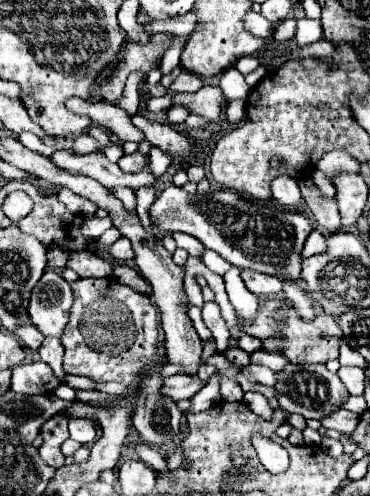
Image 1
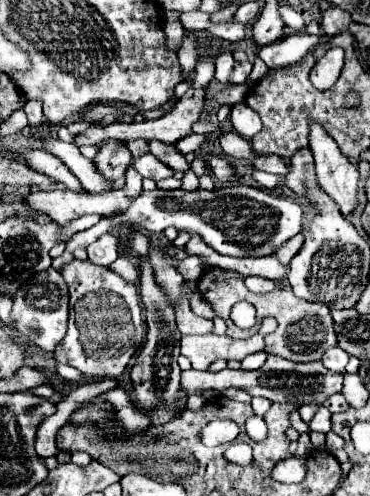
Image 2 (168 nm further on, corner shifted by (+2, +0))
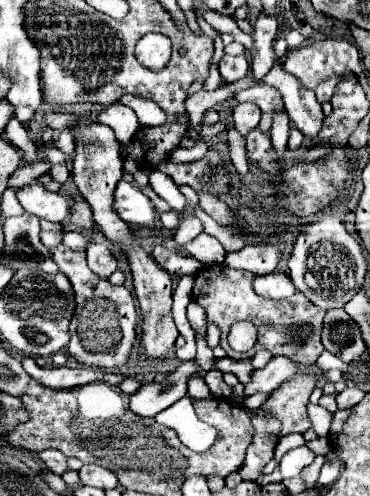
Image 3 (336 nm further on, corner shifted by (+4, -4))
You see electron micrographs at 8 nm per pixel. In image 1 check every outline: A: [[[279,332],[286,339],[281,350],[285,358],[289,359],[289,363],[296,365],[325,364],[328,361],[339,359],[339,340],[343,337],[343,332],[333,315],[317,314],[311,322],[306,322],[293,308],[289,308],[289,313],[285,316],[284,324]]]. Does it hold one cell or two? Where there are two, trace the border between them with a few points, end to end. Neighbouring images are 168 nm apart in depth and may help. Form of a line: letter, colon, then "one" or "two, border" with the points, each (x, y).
A: one

